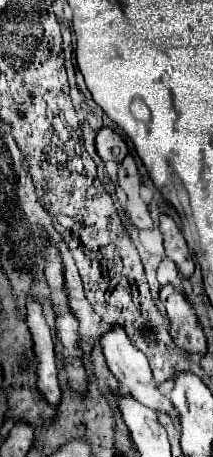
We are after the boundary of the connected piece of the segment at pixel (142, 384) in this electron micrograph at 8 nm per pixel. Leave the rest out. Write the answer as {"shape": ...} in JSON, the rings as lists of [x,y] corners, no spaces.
{"shape":[[[111,326],[111,330],[109,332],[105,332],[103,336],[101,336],[101,348],[103,348],[103,354],[105,354],[105,360],[107,360],[107,366],[109,366],[109,370],[113,372],[113,376],[133,394],[133,398],[135,400],[139,400],[141,404],[145,404],[145,406],[149,406],[149,408],[153,408],[153,410],[161,410],[161,412],[167,412],[169,416],[171,416],[171,420],[175,422],[175,426],[177,426],[177,410],[173,408],[173,404],[171,404],[171,400],[169,398],[165,398],[159,390],[157,390],[157,386],[153,384],[153,378],[151,378],[151,368],[149,368],[149,362],[147,362],[147,358],[129,342],[129,338],[127,338],[127,334],[125,334],[125,330],[121,328],[121,326]]]}

